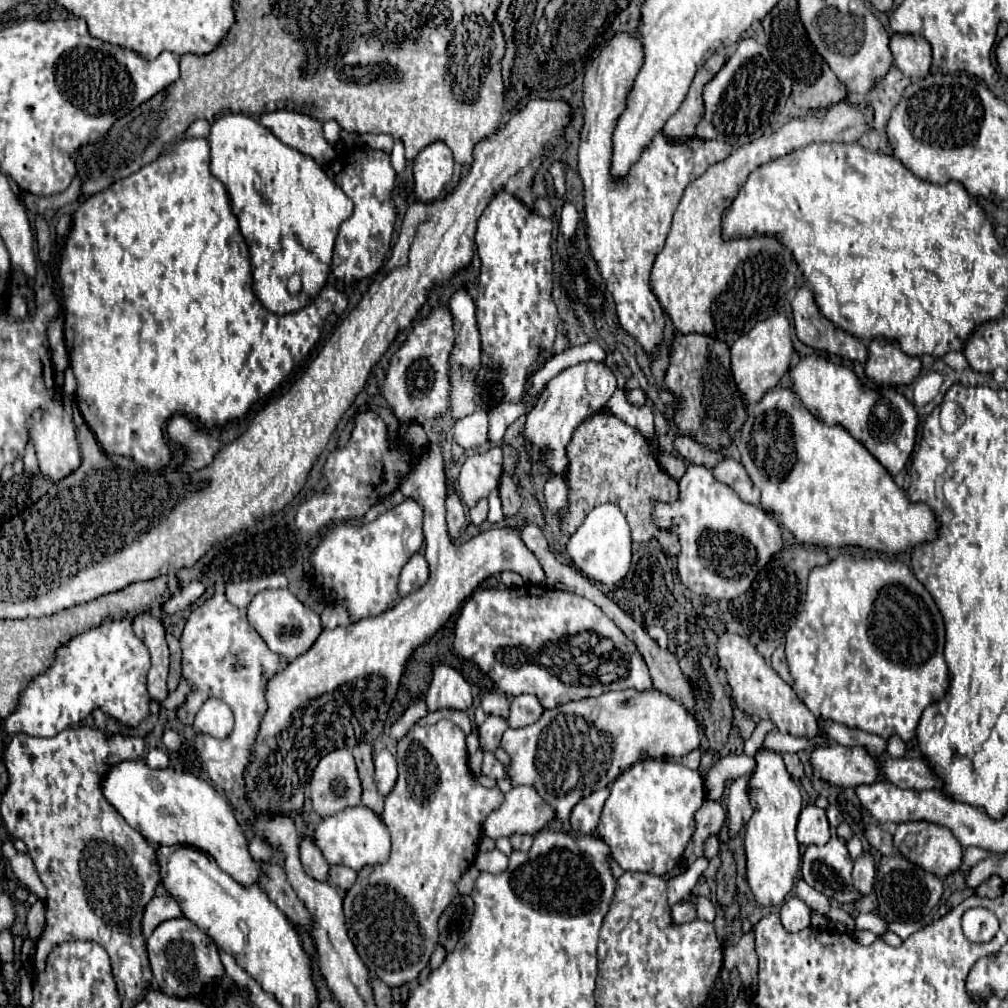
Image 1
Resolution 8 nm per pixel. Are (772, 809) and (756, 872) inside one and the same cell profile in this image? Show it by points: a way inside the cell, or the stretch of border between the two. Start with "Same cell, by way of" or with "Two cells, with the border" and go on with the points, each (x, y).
Same cell, by way of (768, 841)

